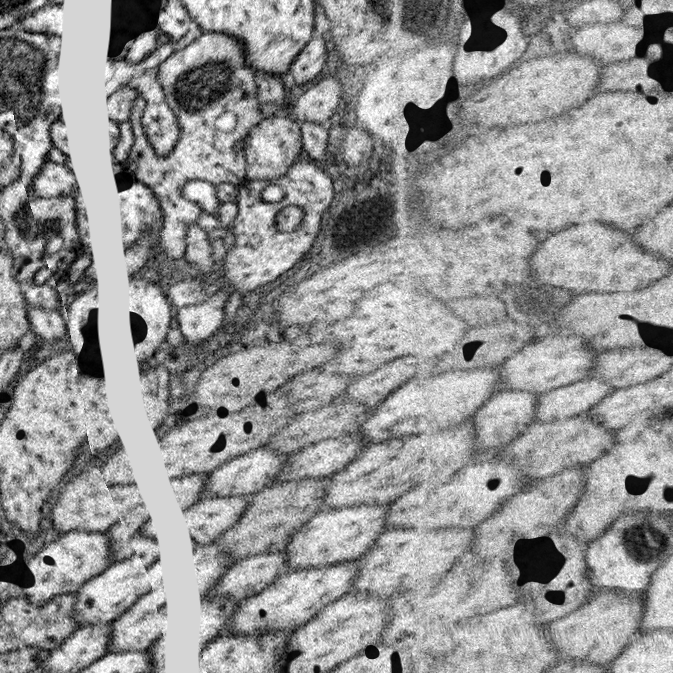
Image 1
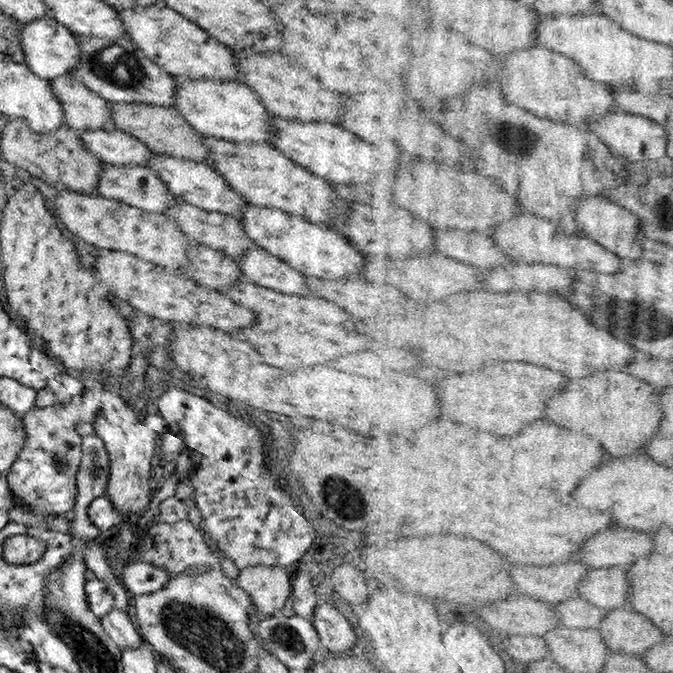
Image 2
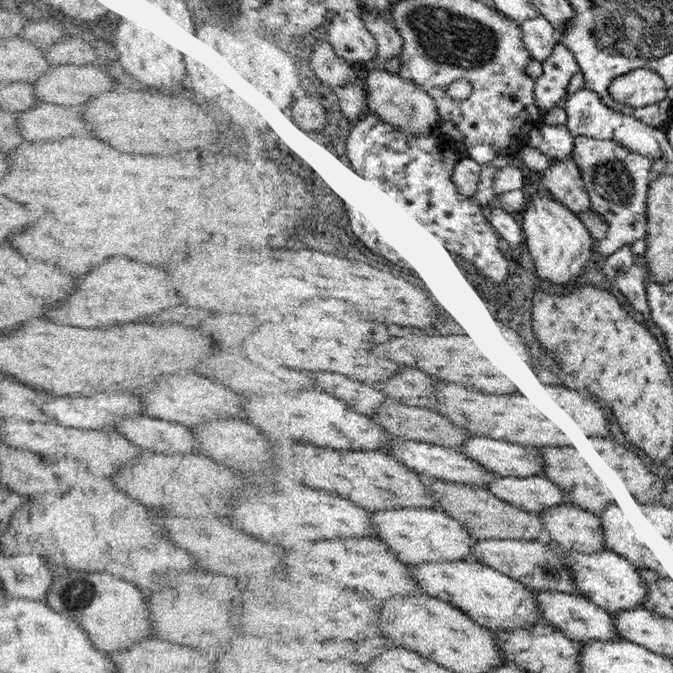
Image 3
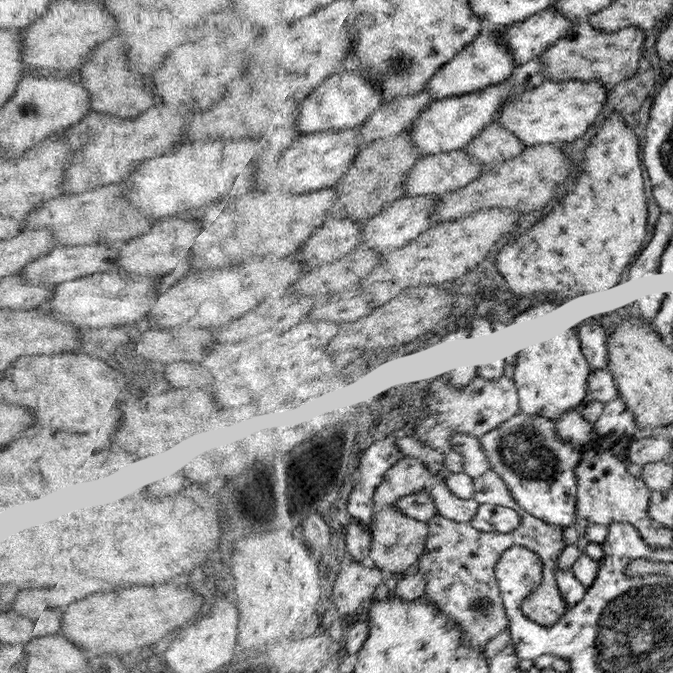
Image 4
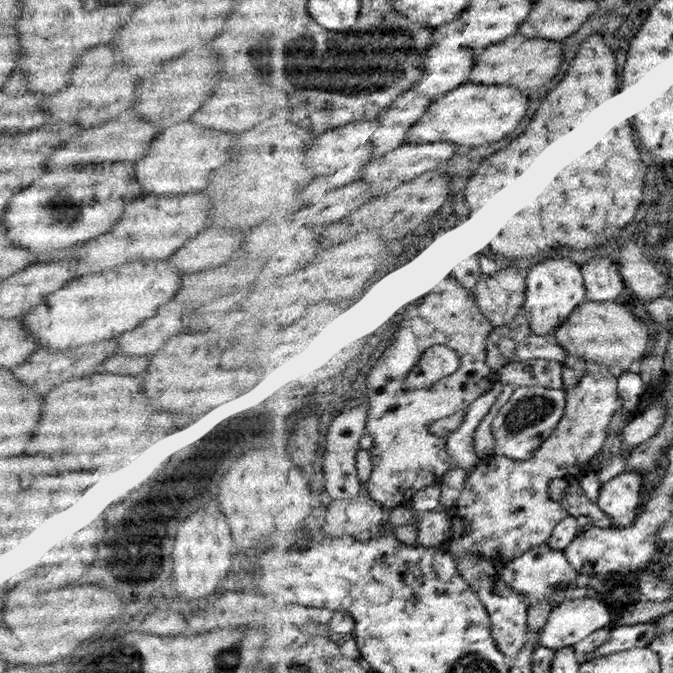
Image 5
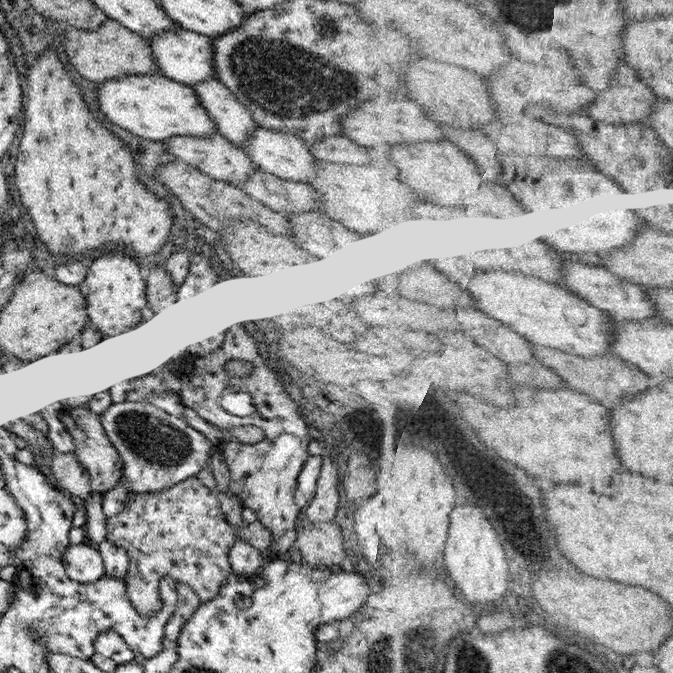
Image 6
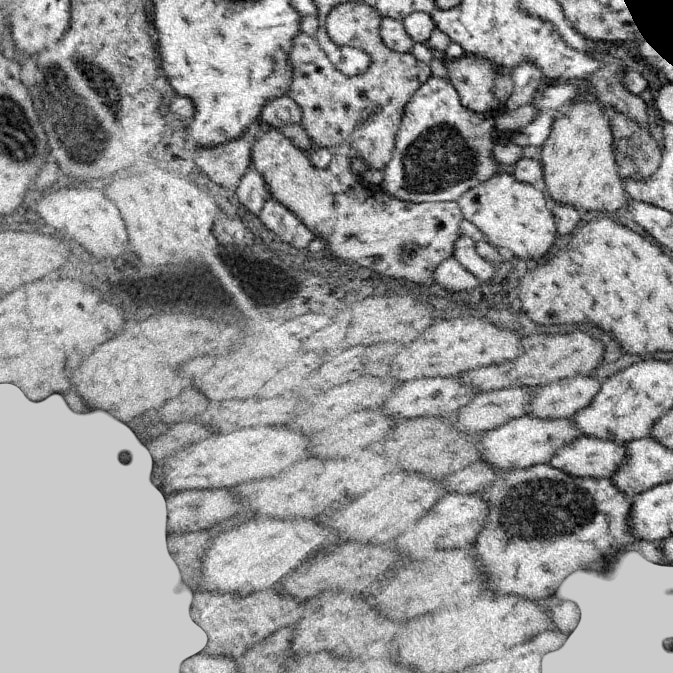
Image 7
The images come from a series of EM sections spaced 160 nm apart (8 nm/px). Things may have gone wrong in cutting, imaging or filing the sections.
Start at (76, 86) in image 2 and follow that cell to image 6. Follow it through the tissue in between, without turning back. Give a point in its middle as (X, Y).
(214, 155)

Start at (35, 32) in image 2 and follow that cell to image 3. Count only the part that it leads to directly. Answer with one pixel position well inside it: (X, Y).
(613, 584)

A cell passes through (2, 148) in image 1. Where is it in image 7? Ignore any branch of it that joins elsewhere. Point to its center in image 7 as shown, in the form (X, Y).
(472, 78)

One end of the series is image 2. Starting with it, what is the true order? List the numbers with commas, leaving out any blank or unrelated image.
2, 3, 1, 4, 7, 6, 5

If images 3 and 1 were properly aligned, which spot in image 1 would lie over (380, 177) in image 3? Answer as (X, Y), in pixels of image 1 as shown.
(295, 202)

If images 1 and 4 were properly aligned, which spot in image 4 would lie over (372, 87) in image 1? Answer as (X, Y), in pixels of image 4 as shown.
(309, 622)

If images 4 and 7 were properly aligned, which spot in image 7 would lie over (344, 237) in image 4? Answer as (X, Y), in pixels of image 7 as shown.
(412, 410)

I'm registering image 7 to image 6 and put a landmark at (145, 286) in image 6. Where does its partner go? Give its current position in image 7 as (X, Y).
(510, 264)

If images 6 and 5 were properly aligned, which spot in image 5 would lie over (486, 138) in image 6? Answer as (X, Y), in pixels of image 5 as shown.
(174, 117)

